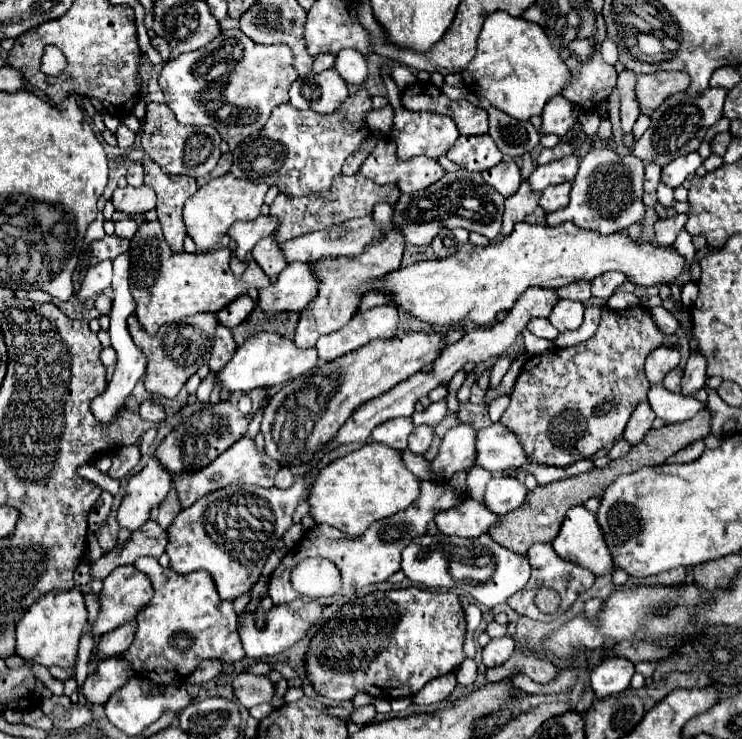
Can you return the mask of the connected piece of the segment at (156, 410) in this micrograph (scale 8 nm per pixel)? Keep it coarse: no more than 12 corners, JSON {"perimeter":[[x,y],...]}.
{"perimeter":[[155,400],[141,402],[139,416],[161,422],[165,408]]}

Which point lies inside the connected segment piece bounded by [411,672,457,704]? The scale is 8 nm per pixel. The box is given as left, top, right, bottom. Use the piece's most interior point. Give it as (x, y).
(441, 688)

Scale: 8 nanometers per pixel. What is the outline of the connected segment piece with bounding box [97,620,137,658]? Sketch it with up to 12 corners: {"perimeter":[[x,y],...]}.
{"perimeter":[[137,622],[101,636],[101,658],[119,656],[135,636]]}

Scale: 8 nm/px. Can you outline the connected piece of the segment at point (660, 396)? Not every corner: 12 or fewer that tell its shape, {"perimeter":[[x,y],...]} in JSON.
{"perimeter":[[653,384],[647,396],[655,416],[685,422],[707,404]]}

